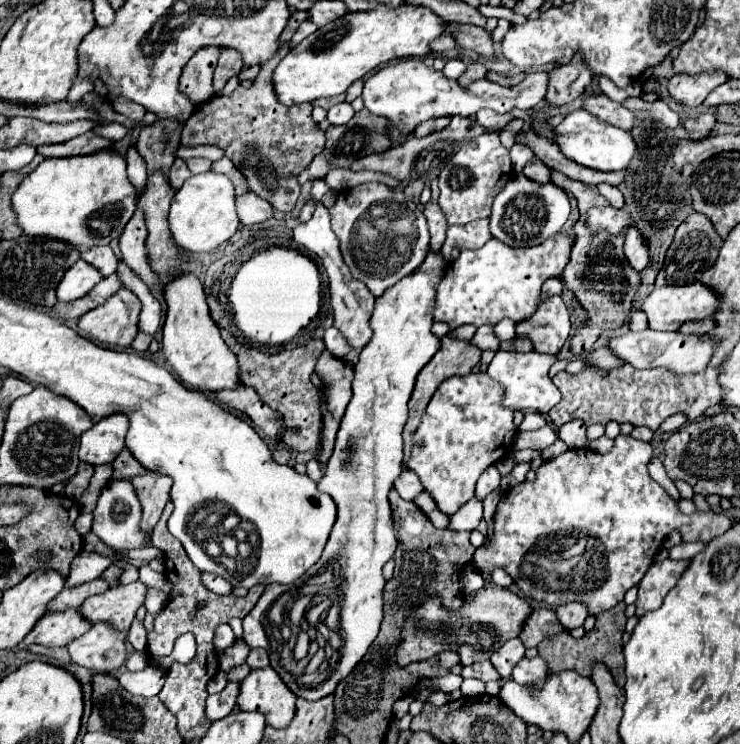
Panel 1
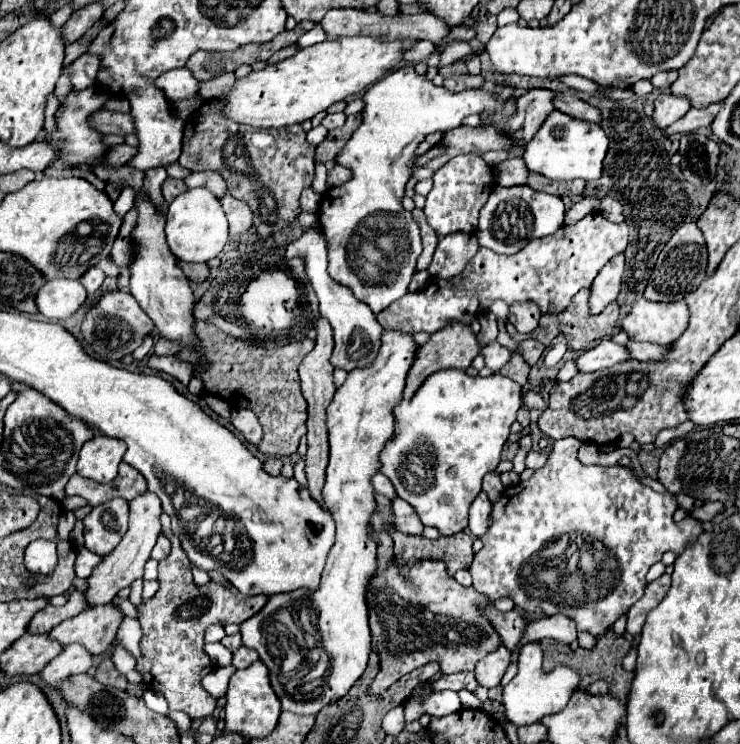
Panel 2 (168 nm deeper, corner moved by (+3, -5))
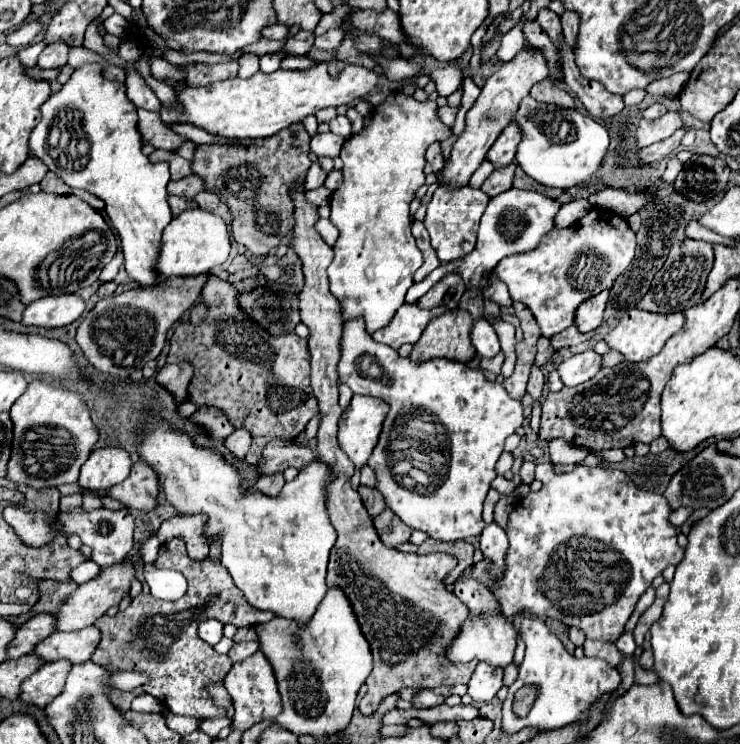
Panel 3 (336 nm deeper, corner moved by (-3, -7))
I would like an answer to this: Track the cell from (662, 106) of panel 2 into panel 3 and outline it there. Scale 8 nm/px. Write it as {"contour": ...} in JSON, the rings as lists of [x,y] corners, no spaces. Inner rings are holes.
{"contour":[[[668,112],[662,118],[652,120],[652,122],[650,120],[640,120],[638,130],[636,130],[636,146],[646,148],[654,142],[666,140],[678,128],[682,128],[682,118],[680,118],[678,112]]]}

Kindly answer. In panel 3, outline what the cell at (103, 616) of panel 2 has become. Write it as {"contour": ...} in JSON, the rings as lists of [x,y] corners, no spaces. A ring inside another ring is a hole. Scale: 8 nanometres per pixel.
{"contour":[[[88,626],[78,632],[54,632],[46,640],[42,640],[32,654],[42,658],[44,662],[68,660],[70,664],[80,664],[90,660],[98,642],[100,632],[96,632],[96,626]]]}

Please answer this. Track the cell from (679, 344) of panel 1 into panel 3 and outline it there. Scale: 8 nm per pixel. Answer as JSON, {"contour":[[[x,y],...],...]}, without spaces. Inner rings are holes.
{"contour":[[[586,350],[582,354],[570,356],[568,360],[564,360],[558,366],[558,374],[564,386],[572,388],[578,386],[590,378],[594,378],[594,374],[600,370],[600,356],[594,350]]]}

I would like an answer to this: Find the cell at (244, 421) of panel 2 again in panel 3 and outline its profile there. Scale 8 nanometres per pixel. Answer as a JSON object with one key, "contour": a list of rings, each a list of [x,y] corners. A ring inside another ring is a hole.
{"contour":[[[234,430],[226,440],[224,440],[224,446],[228,448],[228,452],[234,456],[234,458],[244,458],[248,448],[250,448],[250,434],[246,430]]]}

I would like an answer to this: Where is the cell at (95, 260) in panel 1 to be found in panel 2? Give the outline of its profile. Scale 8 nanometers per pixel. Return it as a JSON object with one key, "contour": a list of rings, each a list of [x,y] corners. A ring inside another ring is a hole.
{"contour":[[[92,266],[92,268],[80,278],[80,282],[82,282],[84,288],[88,290],[88,294],[94,294],[96,290],[100,290],[104,278],[106,278],[106,274],[104,274],[98,266]]]}

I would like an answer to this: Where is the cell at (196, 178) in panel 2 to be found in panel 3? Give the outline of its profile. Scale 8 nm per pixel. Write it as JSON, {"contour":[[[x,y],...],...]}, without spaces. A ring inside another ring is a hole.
{"contour":[[[196,174],[182,178],[180,182],[168,182],[168,194],[176,194],[176,196],[184,196],[184,198],[194,198],[198,192],[204,190],[204,182],[200,182],[200,178]]]}

